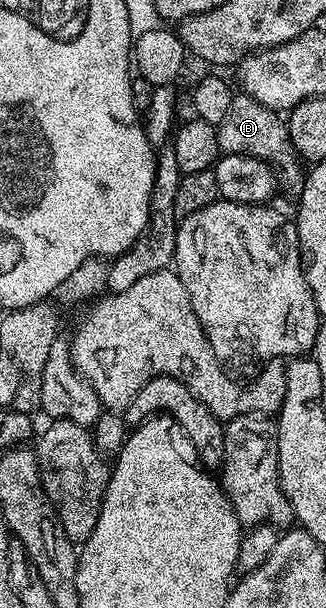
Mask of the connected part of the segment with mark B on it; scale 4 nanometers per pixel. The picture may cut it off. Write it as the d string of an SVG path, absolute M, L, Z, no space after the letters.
M242 91L232 99L232 107L228 107L228 115L224 115L224 119L216 128L218 147L223 154L247 153L250 157L265 161L276 170L281 188L283 185L291 195L301 193L304 169L301 169L303 166L294 152L294 146L290 143L286 122L275 110L269 109L264 103L252 99Z

